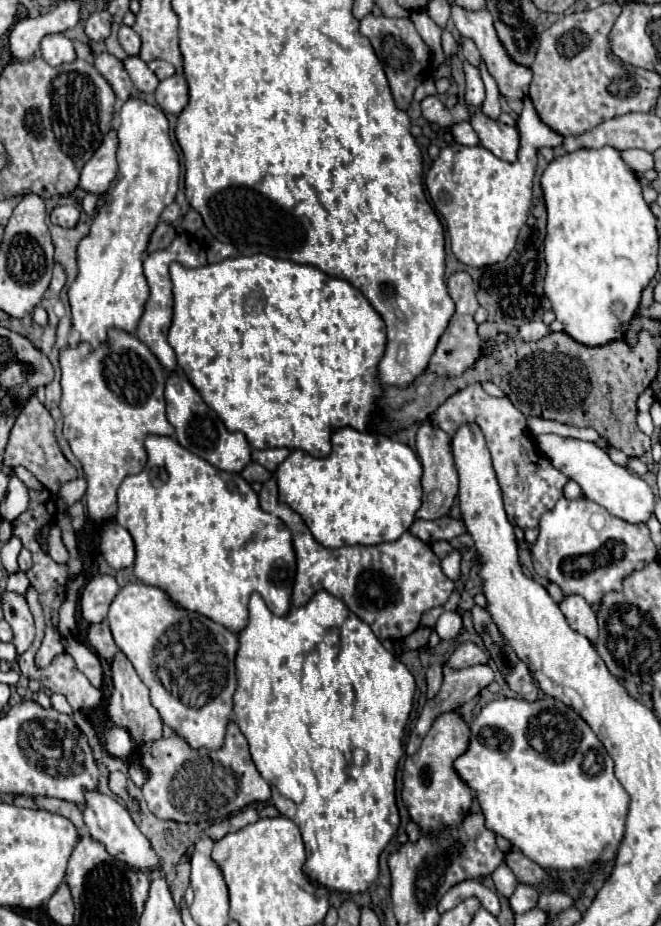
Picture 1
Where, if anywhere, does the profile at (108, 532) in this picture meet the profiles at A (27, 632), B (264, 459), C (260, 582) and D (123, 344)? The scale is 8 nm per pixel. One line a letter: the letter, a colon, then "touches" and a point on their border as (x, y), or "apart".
A: apart
B: apart
C: touches (131, 538)
D: touches (104, 520)

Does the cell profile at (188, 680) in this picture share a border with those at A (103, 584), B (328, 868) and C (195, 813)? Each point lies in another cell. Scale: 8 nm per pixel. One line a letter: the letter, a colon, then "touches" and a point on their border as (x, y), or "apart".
A: touches (111, 603)
B: touches (236, 675)
C: touches (203, 749)

